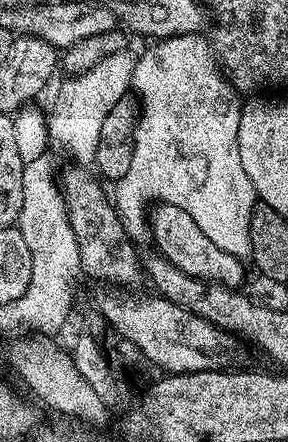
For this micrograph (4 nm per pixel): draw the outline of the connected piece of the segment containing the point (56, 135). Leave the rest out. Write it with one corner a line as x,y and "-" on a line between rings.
124,51
101,59
89,71
72,76
55,93
55,113
46,114
50,140
59,144
75,163
94,162
97,139
101,135
101,123
105,115
113,111
113,103
128,96
131,89
131,75
135,70
136,58

